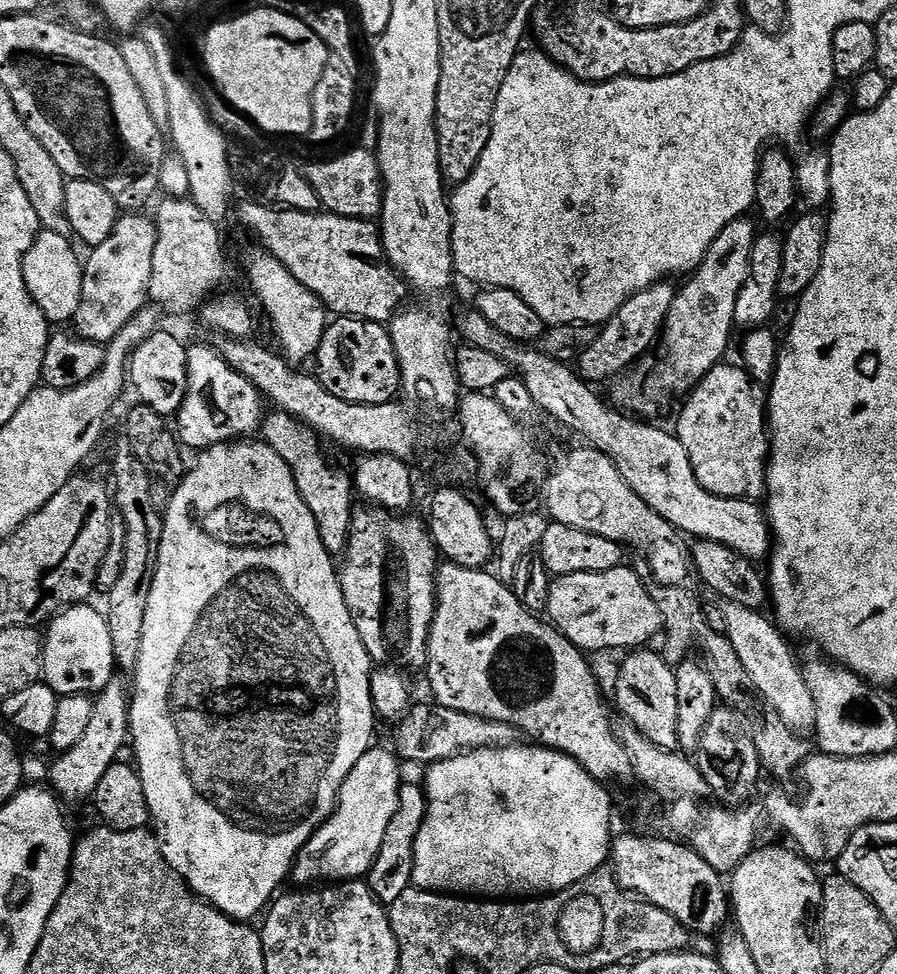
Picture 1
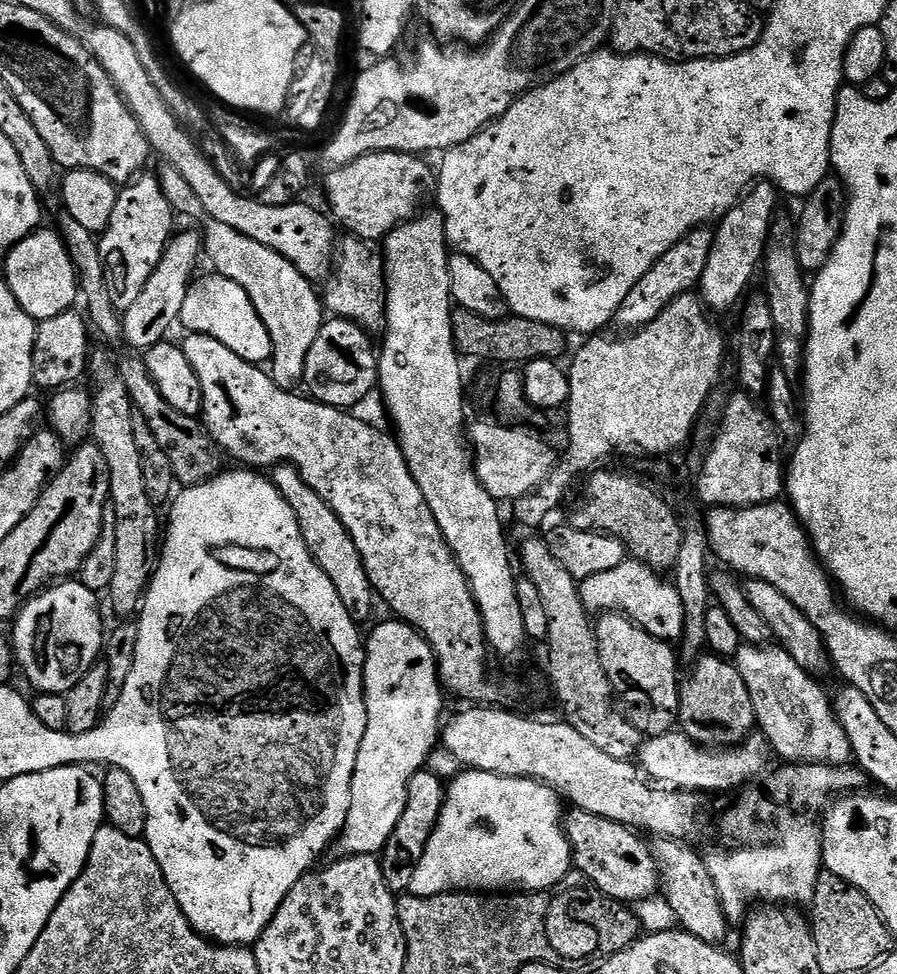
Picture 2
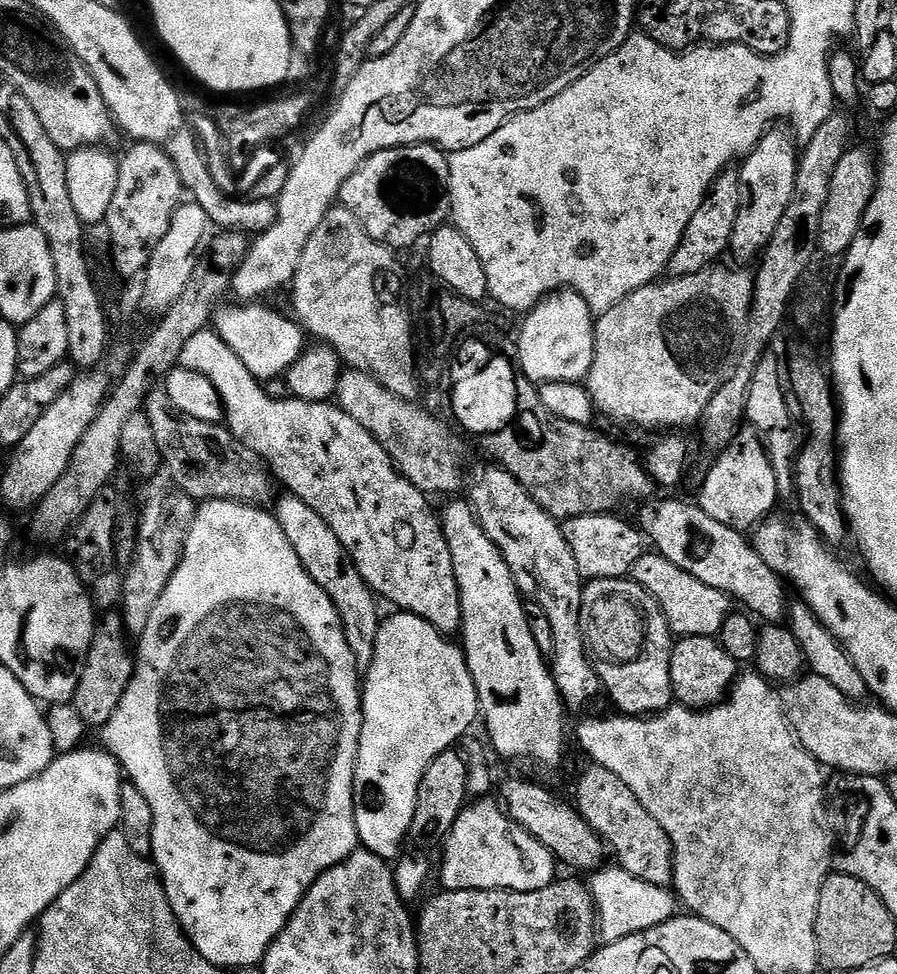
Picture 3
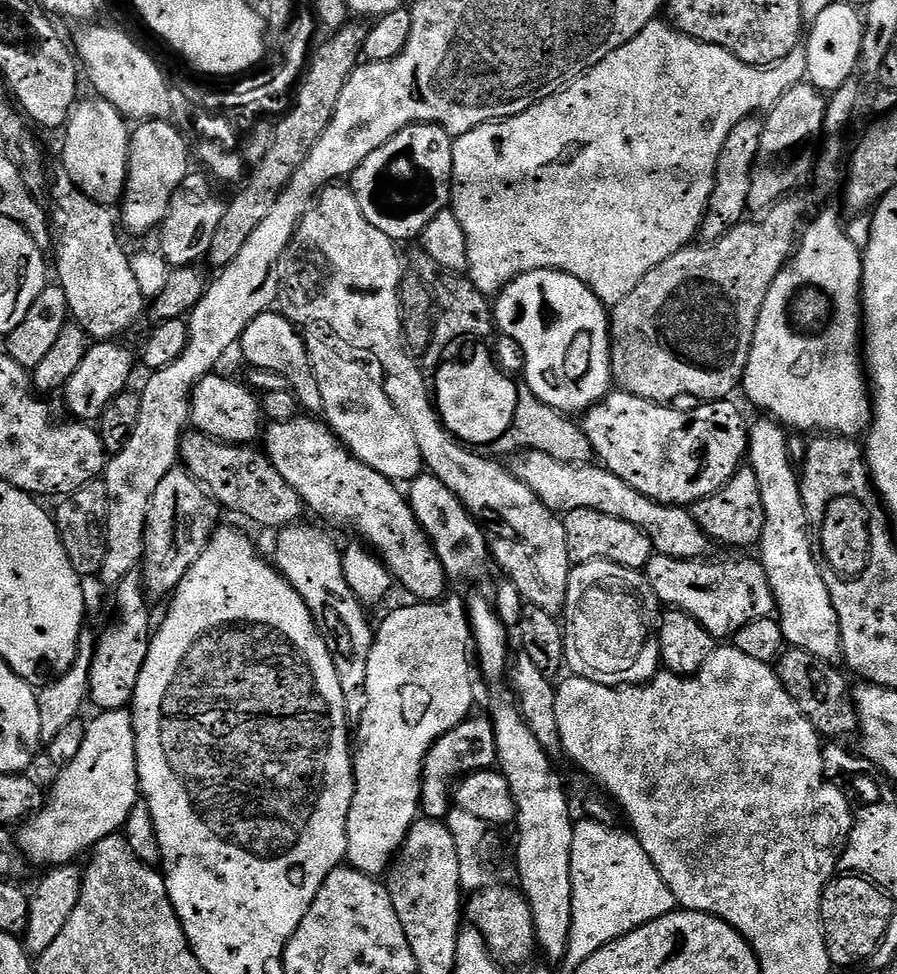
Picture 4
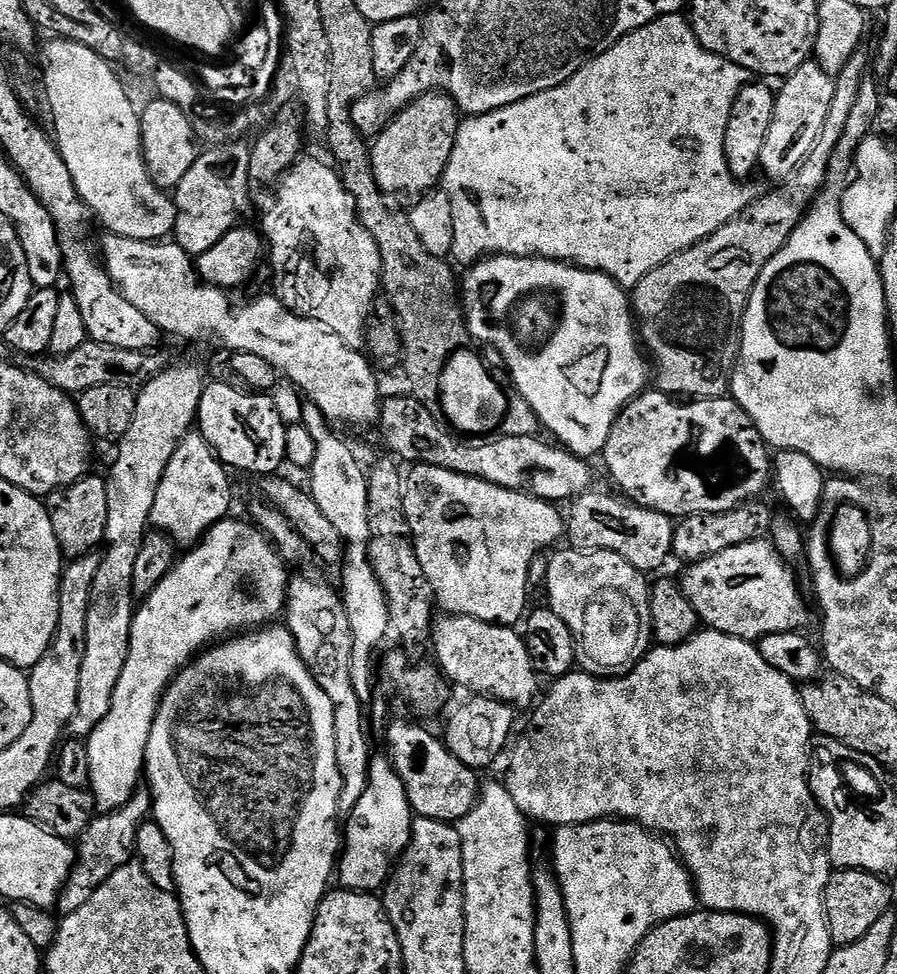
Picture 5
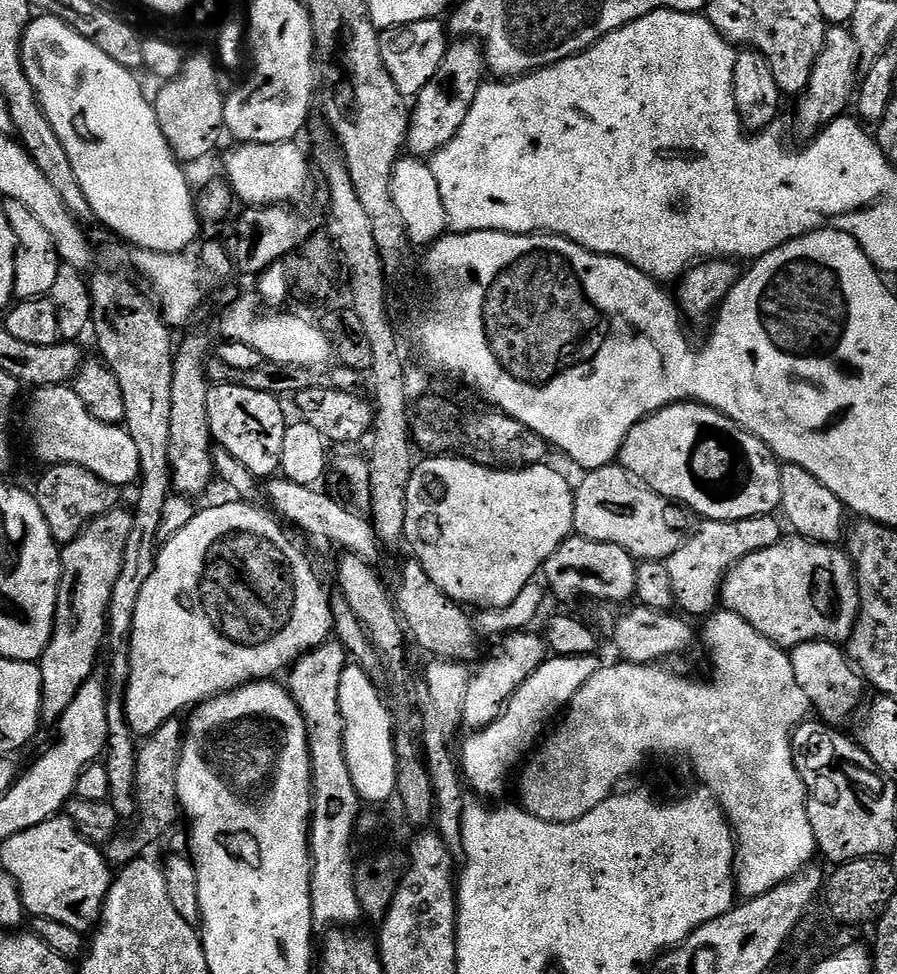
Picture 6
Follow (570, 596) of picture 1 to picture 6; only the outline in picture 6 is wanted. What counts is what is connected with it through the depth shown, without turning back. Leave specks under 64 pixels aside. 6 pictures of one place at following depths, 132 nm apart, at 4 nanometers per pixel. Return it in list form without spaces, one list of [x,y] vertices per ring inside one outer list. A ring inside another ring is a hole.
[[[795,534],[789,537],[733,565],[720,585],[719,603],[723,611],[738,614],[779,648],[791,650],[815,640],[843,645],[852,637],[860,613],[856,569],[847,551],[839,547],[816,544]]]

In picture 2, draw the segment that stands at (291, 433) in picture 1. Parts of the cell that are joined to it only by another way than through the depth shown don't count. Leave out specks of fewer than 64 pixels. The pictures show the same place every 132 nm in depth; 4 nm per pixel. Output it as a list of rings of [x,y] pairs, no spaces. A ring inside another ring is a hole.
[[[275,465],[271,469],[270,479],[278,490],[278,494],[282,494],[282,498],[286,498],[286,502],[290,502],[290,510],[294,510],[294,514],[298,518],[302,538],[306,542],[314,562],[318,562],[318,566],[326,574],[326,578],[330,578],[330,582],[334,582],[334,590],[338,590],[338,598],[342,598],[342,606],[346,606],[352,619],[357,622],[370,619],[372,611],[375,610],[376,604],[378,605],[378,597],[372,590],[372,583],[366,574],[366,566],[358,554],[358,546],[354,546],[354,538],[350,538],[350,534],[346,530],[346,526],[342,526],[338,514],[334,514],[334,510],[330,510],[330,506],[326,502],[322,502],[322,498],[318,498],[318,494],[314,494],[314,490],[310,490],[310,486],[306,486],[300,471],[293,468],[292,465]]]

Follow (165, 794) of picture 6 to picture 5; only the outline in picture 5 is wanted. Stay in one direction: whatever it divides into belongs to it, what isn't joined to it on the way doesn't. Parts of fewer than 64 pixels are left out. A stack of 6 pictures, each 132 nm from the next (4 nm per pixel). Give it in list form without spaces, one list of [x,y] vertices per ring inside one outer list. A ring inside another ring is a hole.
[[[141,786],[136,793],[120,808],[113,808],[97,815],[90,826],[80,835],[76,863],[72,872],[68,875],[68,881],[64,884],[64,891],[60,894],[58,908],[61,913],[76,912],[122,866],[133,863],[136,854],[136,839],[138,830],[151,817],[152,814],[152,793],[147,787]]]

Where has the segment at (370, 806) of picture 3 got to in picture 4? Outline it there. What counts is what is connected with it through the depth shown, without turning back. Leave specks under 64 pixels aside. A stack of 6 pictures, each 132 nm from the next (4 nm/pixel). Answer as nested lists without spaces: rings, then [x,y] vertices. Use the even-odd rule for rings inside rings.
[[[449,595],[439,602],[408,602],[405,608],[396,608],[385,618],[374,632],[372,649],[370,650],[370,662],[366,666],[366,686],[364,687],[364,699],[362,709],[364,713],[360,716],[360,729],[354,732],[354,755],[352,758],[352,773],[354,774],[354,798],[350,806],[350,818],[348,819],[348,854],[347,863],[359,872],[365,872],[367,876],[377,878],[383,877],[389,871],[394,857],[399,853],[408,837],[408,831],[418,819],[420,812],[420,778],[424,774],[424,759],[426,754],[454,726],[458,726],[462,721],[469,719],[472,708],[472,668],[474,672],[474,660],[470,655],[470,645],[473,643],[472,629],[468,622],[468,609],[465,601],[458,597]]]

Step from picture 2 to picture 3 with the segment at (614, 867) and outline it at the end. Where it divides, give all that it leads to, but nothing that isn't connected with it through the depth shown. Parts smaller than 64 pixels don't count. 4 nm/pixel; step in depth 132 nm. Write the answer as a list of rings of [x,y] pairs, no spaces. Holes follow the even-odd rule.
[[[508,780],[504,785],[499,785],[499,803],[508,818],[518,822],[518,826],[525,828],[542,846],[546,846],[552,851],[553,856],[561,865],[568,868],[577,868],[580,872],[591,874],[605,863],[606,845],[580,813],[576,811],[571,803],[559,800],[548,788],[539,788],[536,784],[531,784],[528,780]],[[604,860],[604,861],[603,861]]]

